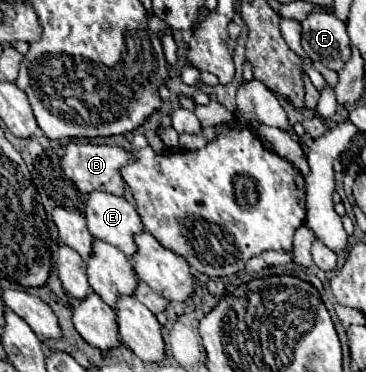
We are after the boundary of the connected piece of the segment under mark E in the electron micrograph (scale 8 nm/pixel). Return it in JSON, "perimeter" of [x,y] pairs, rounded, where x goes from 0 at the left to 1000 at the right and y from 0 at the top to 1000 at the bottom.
{"perimeter":[[[251,513],[235,535],[230,583],[262,642],[322,664],[344,685],[372,675],[361,637],[388,621],[388,594],[377,567],[339,530]]]}

